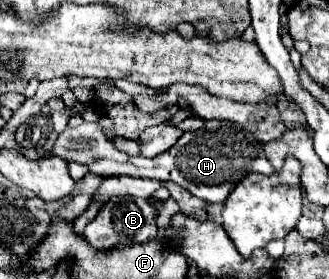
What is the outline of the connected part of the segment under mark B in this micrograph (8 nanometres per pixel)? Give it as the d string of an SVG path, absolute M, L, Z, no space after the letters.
M115 197L85 227L85 239L97 251L111 251L111 249L115 249L119 245L151 241L151 239L157 237L157 215L159 215L157 209L149 201L145 201L145 199Z

